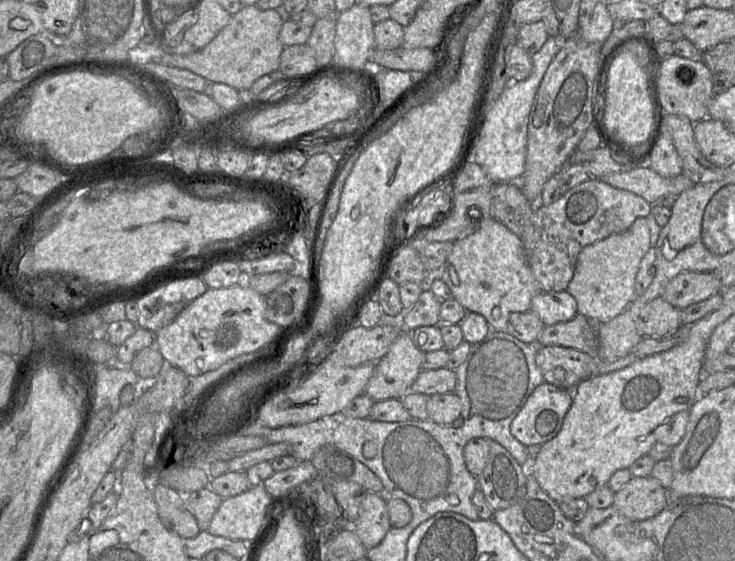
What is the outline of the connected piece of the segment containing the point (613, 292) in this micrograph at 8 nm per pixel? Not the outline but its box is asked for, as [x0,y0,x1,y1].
[566,217,650,323]

